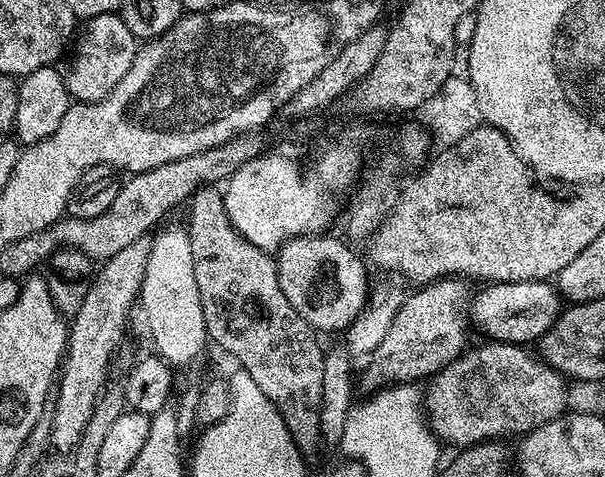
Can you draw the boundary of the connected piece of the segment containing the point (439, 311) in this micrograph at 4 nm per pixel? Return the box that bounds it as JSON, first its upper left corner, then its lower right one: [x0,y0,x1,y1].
[365,277,471,391]

